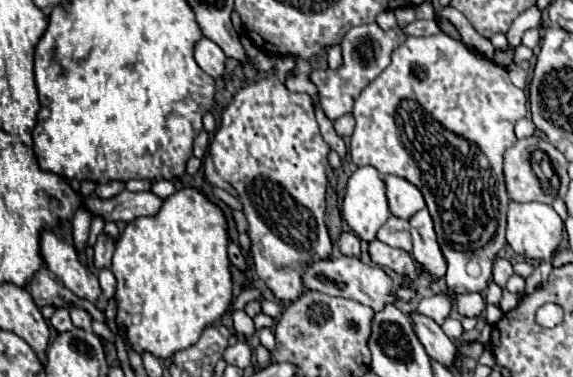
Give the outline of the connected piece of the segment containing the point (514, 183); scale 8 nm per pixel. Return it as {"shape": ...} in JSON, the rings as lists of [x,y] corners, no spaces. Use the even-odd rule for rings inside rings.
{"shape":[[[530,136],[530,138],[518,140],[518,142],[506,152],[506,156],[504,156],[504,178],[506,178],[506,188],[508,188],[508,194],[510,194],[510,198],[512,198],[514,202],[544,202],[544,204],[552,204],[552,200],[554,200],[552,194],[546,194],[546,192],[542,190],[542,184],[540,184],[540,180],[538,180],[538,176],[534,174],[534,168],[532,168],[532,152],[536,152],[536,150],[546,152],[546,150],[542,148],[542,144],[544,144],[544,140],[540,140],[538,136]]]}

